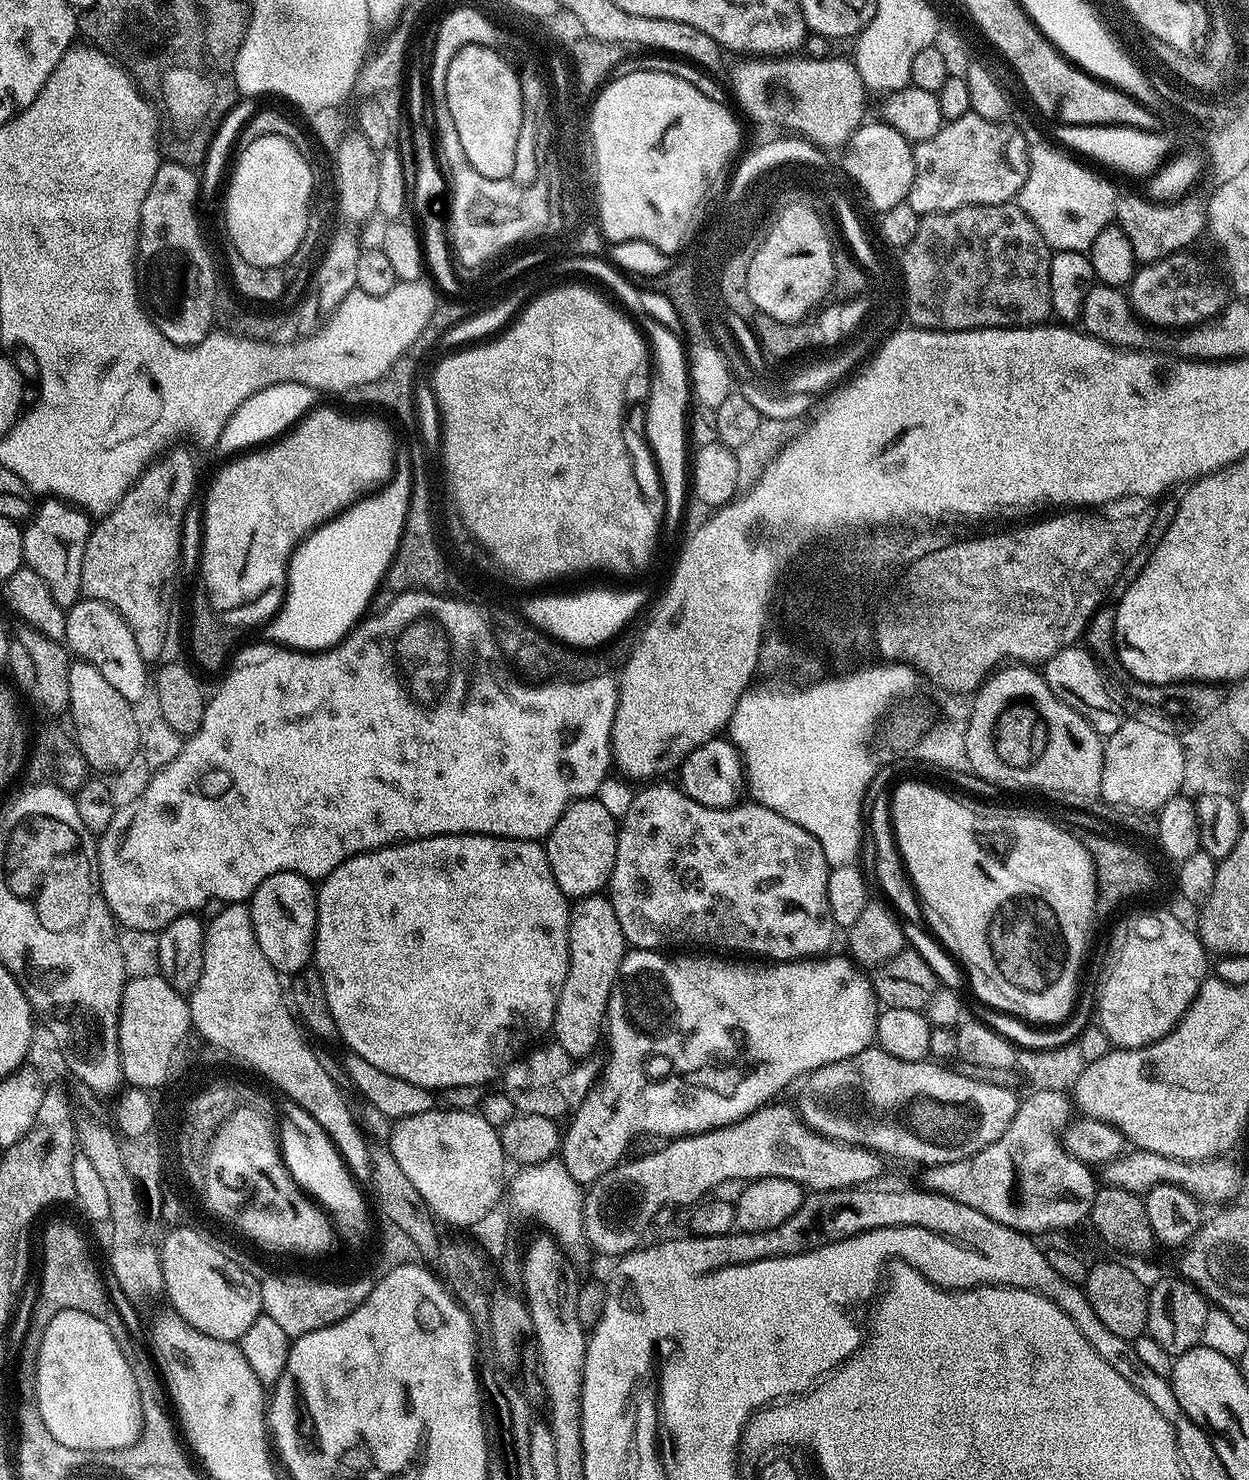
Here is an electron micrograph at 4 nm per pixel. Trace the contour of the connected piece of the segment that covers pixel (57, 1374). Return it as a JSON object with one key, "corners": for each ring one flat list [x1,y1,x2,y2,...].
{"corners":[[62,1310,55,1314,42,1337,41,1353,38,1354,36,1378,36,1409,42,1422,62,1446,87,1452,129,1448,140,1436,144,1427,144,1409,134,1374,118,1346,114,1334,98,1319,82,1310]]}

